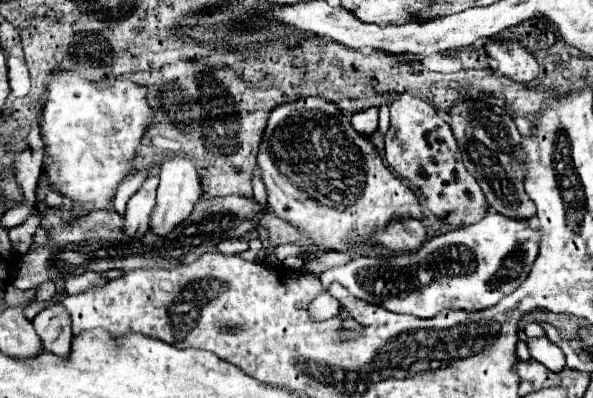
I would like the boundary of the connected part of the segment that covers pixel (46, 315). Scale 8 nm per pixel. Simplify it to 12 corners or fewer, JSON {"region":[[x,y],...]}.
{"region":[[63,303],[43,309],[33,327],[47,351],[67,357],[71,319]]}

